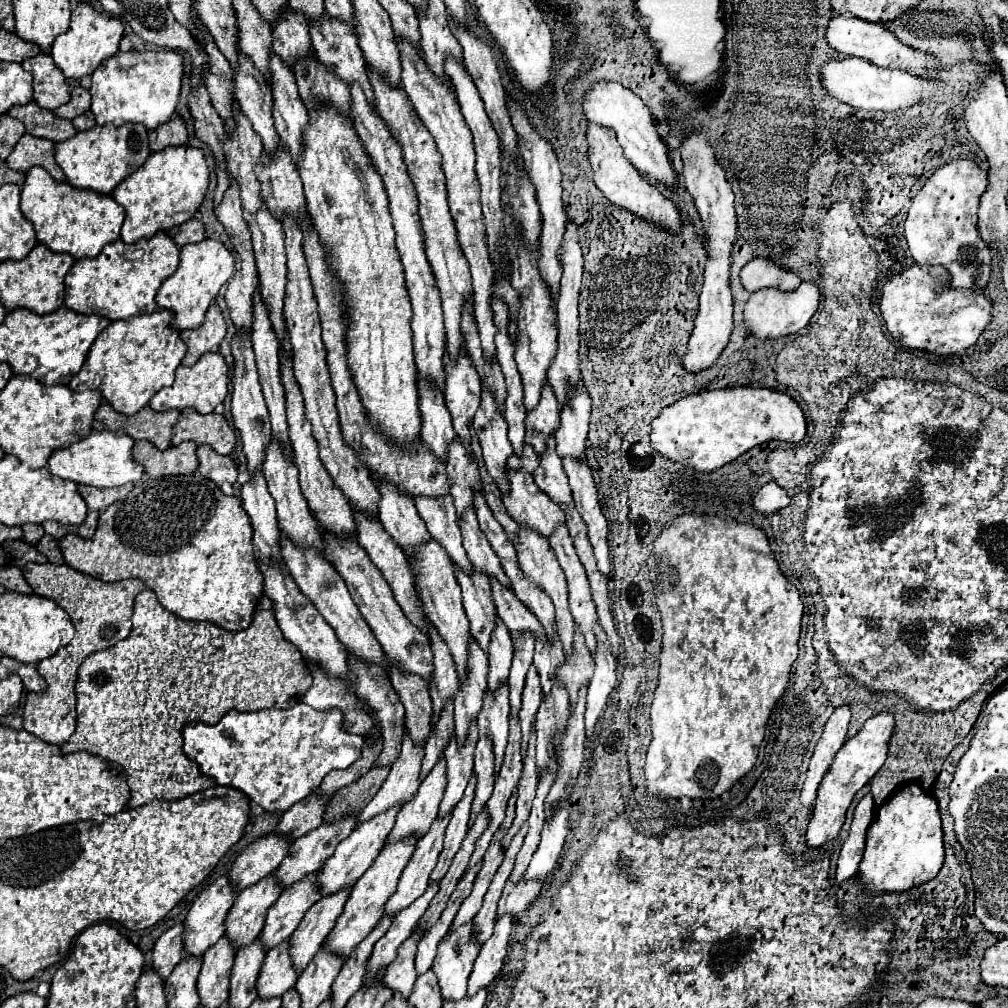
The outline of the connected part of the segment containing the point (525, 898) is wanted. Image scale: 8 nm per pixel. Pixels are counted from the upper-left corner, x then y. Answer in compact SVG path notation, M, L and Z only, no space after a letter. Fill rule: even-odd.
M521 879L517 885L509 885L509 881L507 881L505 893L501 895L501 901L499 901L497 915L509 913L509 915L513 915L513 919L521 917L529 909L531 901L535 901L539 897L539 893L541 893L541 885L537 885L537 881Z

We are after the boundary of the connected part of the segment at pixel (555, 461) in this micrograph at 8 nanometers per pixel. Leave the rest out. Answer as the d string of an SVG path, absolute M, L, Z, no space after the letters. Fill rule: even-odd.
M553 437L547 441L547 451L539 459L541 459L541 465L537 467L537 473L533 473L537 487L561 505L575 505L565 471L563 471L563 463L555 453L555 439Z

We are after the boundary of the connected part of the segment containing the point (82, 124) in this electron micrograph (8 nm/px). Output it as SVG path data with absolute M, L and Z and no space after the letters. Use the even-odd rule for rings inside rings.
M87 111L87 113L79 115L79 117L75 117L75 119L73 119L73 125L77 127L77 131L91 129L91 127L95 127L95 115L93 115L91 111Z

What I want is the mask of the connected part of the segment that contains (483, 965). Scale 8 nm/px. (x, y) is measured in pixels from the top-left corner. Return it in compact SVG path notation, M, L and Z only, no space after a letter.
M499 917L495 923L493 937L485 941L479 957L475 959L473 973L469 977L469 997L473 997L481 989L489 989L489 985L501 977L507 957L509 935L511 935L509 917Z

